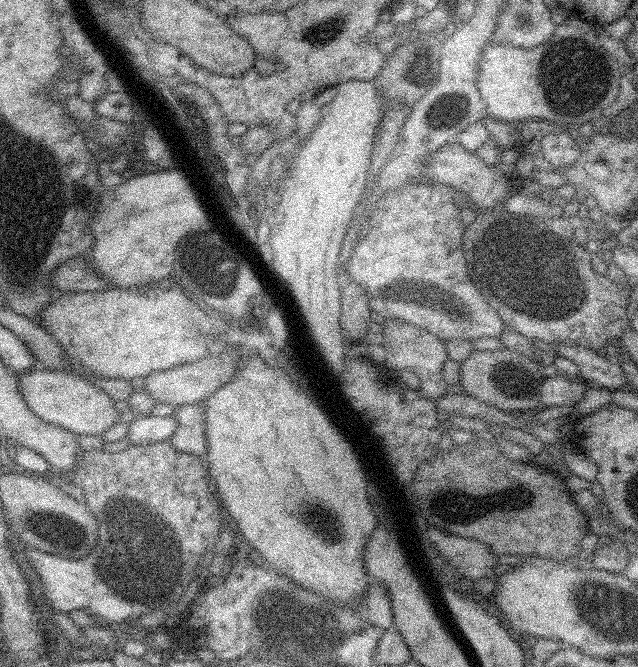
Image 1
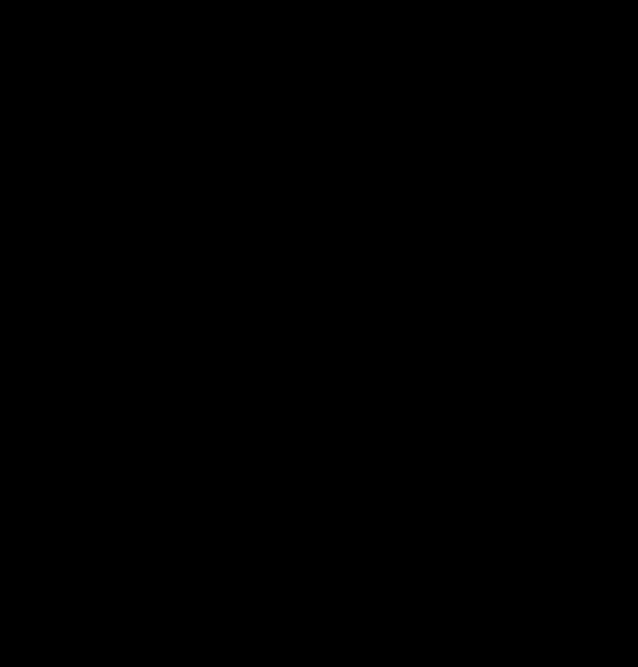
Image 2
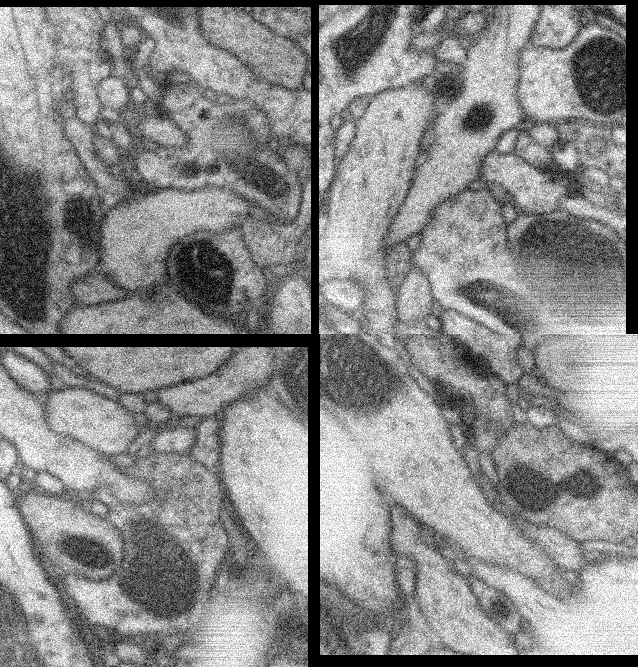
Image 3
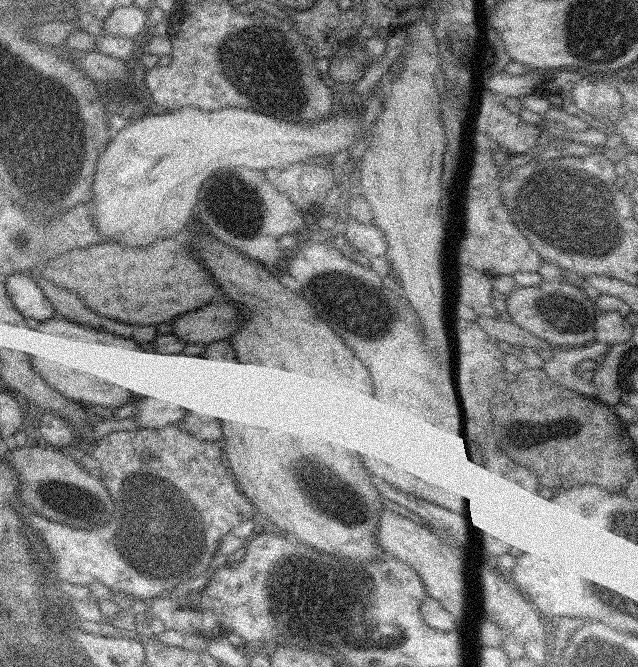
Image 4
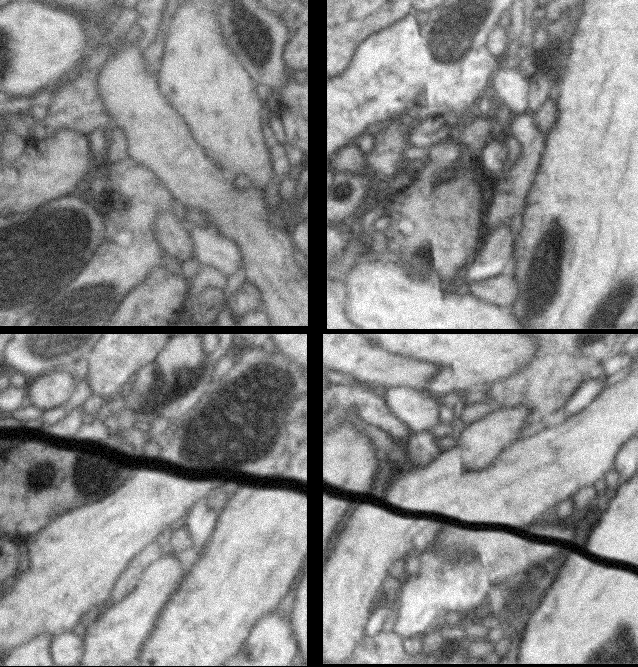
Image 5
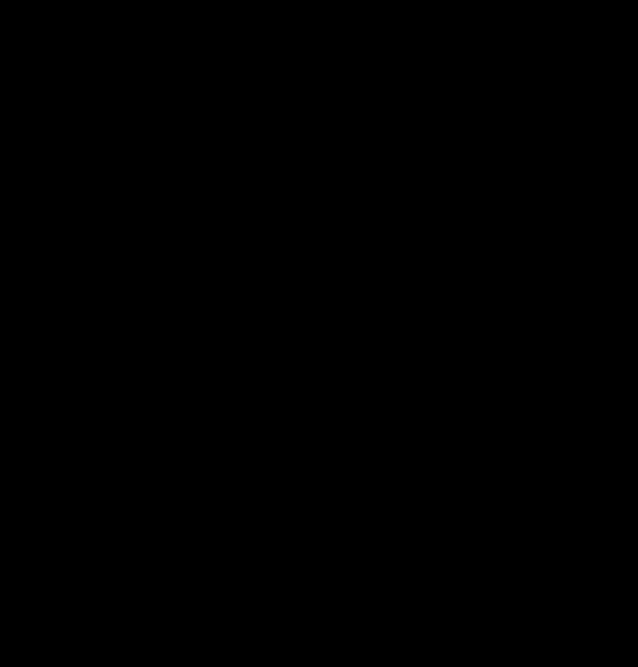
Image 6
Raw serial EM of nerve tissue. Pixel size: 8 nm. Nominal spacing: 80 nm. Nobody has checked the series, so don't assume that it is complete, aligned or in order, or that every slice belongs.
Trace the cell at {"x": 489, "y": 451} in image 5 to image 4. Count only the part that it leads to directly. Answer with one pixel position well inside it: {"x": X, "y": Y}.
{"x": 80, "y": 376}

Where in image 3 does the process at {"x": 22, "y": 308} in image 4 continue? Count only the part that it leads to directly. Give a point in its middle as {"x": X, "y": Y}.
{"x": 20, "y": 369}

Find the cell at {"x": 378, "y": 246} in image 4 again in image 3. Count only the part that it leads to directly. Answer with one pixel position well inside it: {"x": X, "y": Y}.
{"x": 346, "y": 295}

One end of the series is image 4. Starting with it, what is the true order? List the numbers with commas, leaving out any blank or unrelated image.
4, 1, 3, 5

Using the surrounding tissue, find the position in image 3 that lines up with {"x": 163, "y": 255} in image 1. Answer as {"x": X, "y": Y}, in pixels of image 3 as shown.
{"x": 160, "y": 268}

